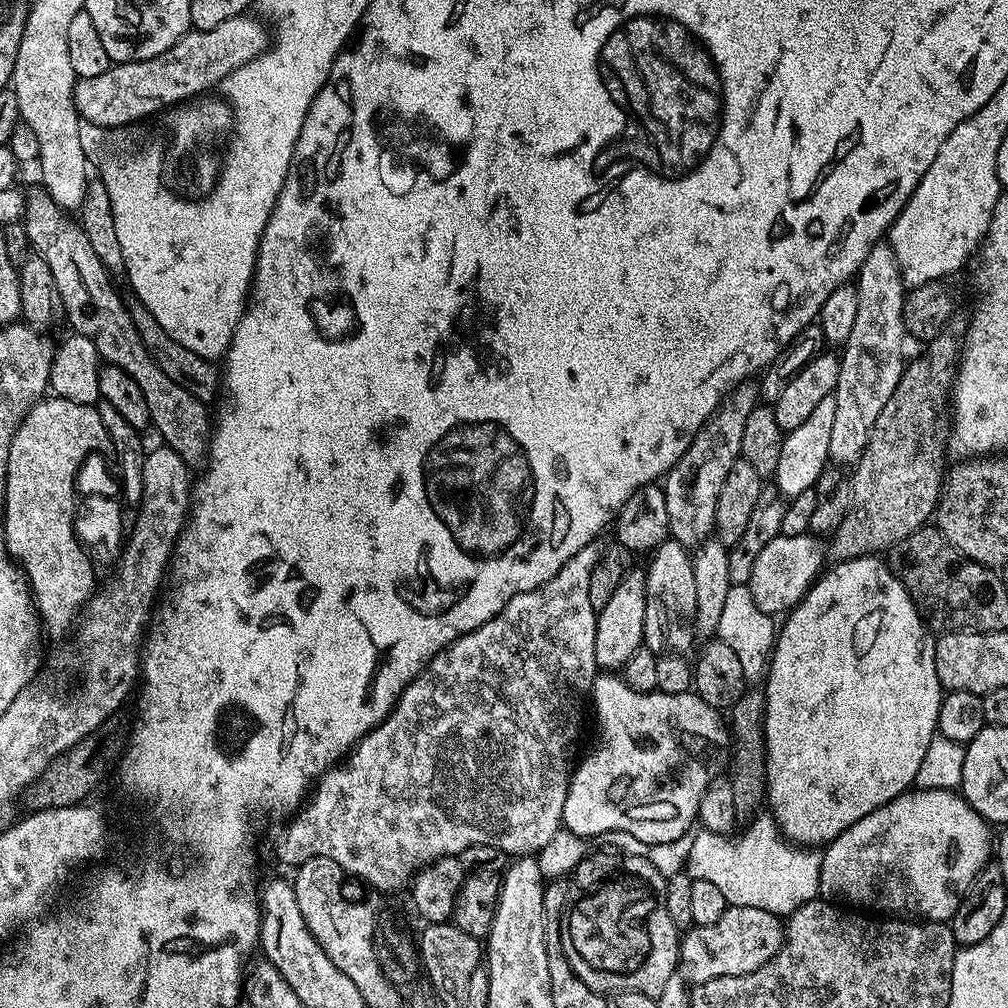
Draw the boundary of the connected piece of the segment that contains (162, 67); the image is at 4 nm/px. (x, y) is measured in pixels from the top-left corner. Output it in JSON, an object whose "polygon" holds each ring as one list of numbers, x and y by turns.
{"polygon":[[235,16,230,22,222,22,222,26,214,26,214,30,209,32,189,30,177,44,170,46,170,50,154,58,113,63,106,74,77,79,72,97,81,121,111,130,152,116,163,108,171,109,181,102,203,97,207,88,215,89,230,74,234,74,234,70,249,64,267,50,269,29,263,19,253,16]]}

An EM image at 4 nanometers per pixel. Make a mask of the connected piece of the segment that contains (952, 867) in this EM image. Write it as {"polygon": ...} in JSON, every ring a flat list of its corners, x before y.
{"polygon":[[916,786,878,806,878,810,866,814,866,818,854,822,850,830,834,838,823,849,819,895,829,902,859,906,876,914,912,914,916,911,924,915,921,917,925,921,948,922,958,910,961,900,968,895,977,876,989,867,993,852,993,829,969,806,959,791]]}

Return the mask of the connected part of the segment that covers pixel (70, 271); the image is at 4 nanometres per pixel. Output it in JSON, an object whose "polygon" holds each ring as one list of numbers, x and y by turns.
{"polygon":[[37,190,27,193,22,223,28,235,28,243,31,251,40,256,46,266,50,266,50,274,54,274,54,286,58,286,63,315,66,320,68,316,68,324,72,327,69,329,75,335,90,338,104,364,118,366,118,370,124,370,130,374,130,378,134,378,134,383,142,390,142,398,146,398,151,427,156,427,157,434,164,439,161,441,172,448,189,469,203,469,214,431,213,417,208,417,209,405,168,378,147,352,142,338,138,338,138,330,128,312,126,300,116,293,112,286,113,279,102,262,98,262,98,254,94,254,79,223,68,216,71,215,59,208,47,192]]}

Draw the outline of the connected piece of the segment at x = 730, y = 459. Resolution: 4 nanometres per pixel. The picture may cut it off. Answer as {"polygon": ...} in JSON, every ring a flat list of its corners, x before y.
{"polygon":[[745,382,732,389,716,408,716,413,693,436,686,454,663,477,662,487,666,498,668,535,682,547,695,550,713,535,718,510,718,494,726,483,730,466,741,459,742,433,750,410,758,407,758,388,755,383]]}

